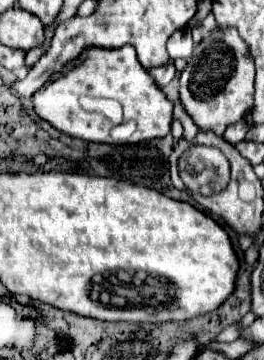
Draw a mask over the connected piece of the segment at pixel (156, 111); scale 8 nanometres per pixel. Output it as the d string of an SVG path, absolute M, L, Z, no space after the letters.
M128 44L118 50L86 48L78 60L64 66L62 72L52 76L50 82L32 96L32 102L36 114L48 120L56 130L86 142L100 142L100 144L136 144L136 142L150 142L152 138L164 138L170 132L174 106L156 86L152 76L142 68L142 64L136 58L136 50L132 50L132 46Z

